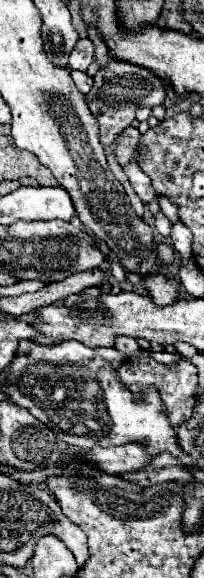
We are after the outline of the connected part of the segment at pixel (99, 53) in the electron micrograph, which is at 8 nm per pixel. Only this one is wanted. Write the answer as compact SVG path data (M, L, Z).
M90 25L87 29L88 38L93 42L95 53L94 59L96 59L96 63L98 63L98 67L100 69L104 69L104 65L106 65L106 61L108 61L108 49L106 49L105 43L100 39L96 28L93 25Z

